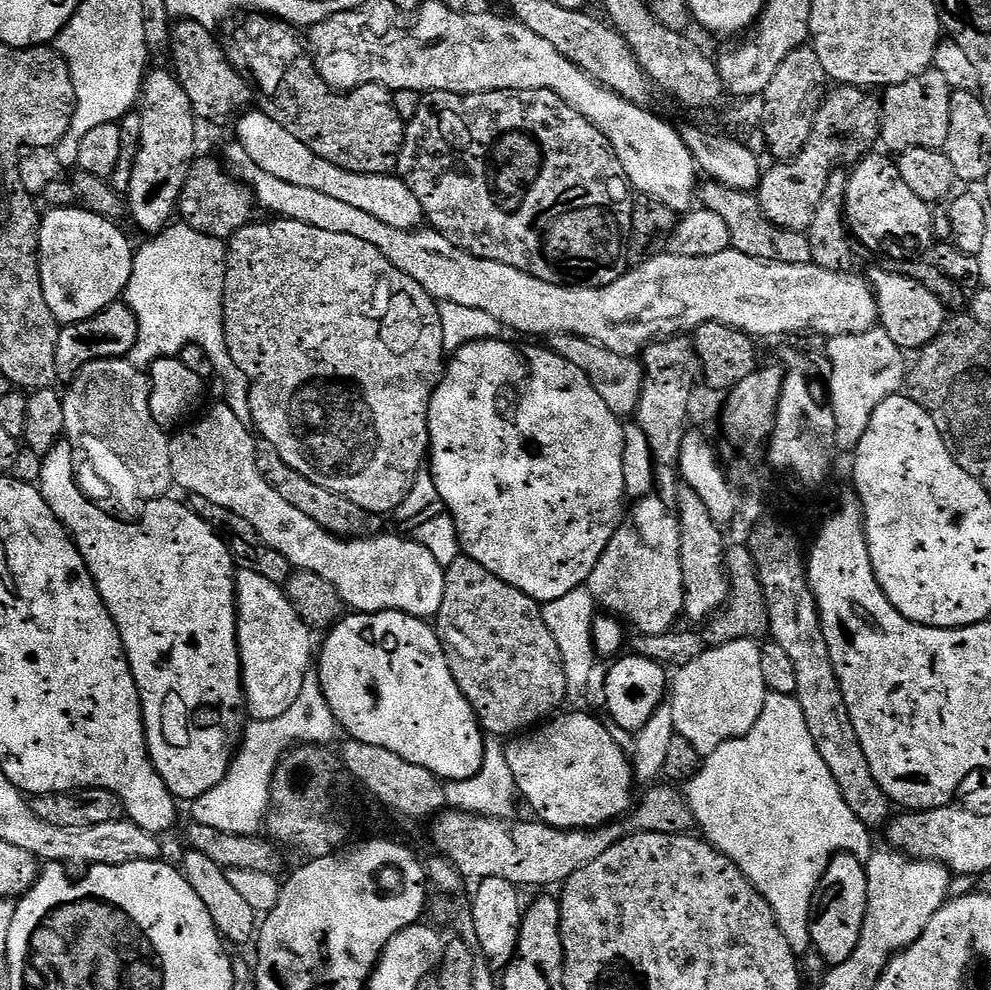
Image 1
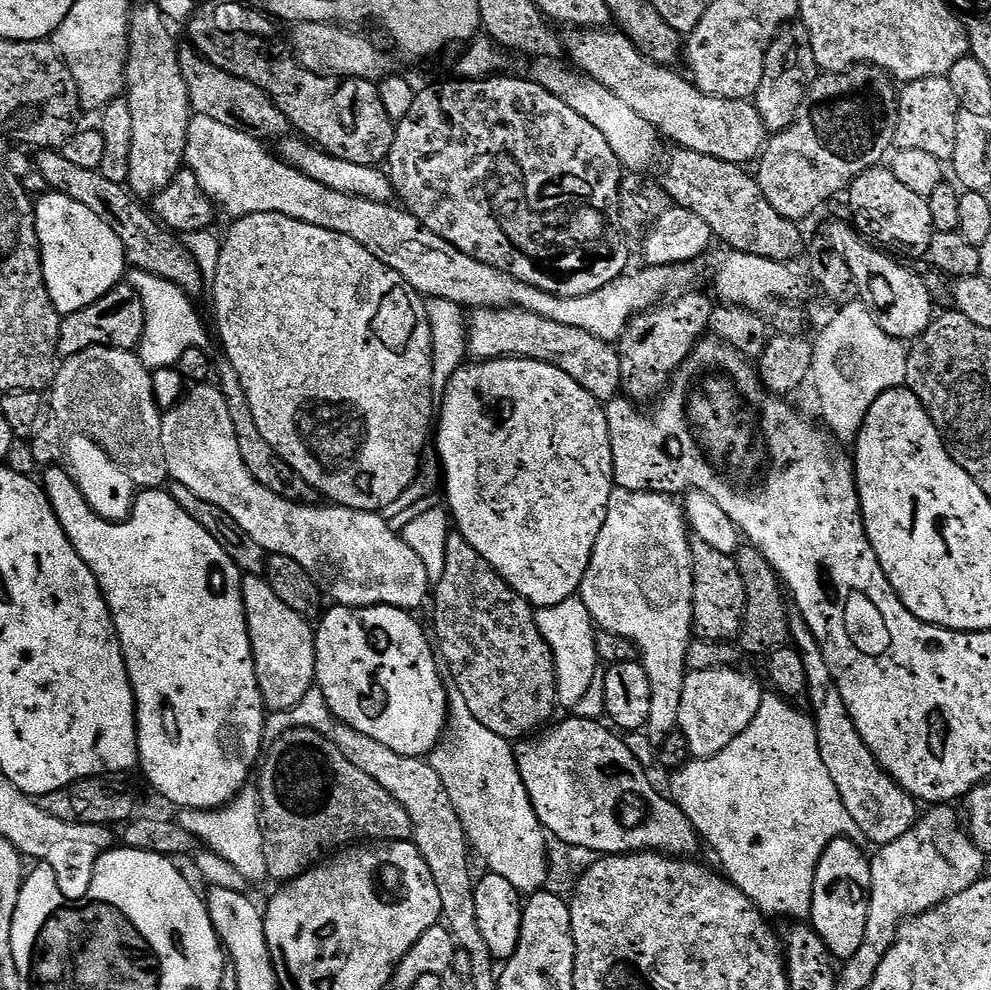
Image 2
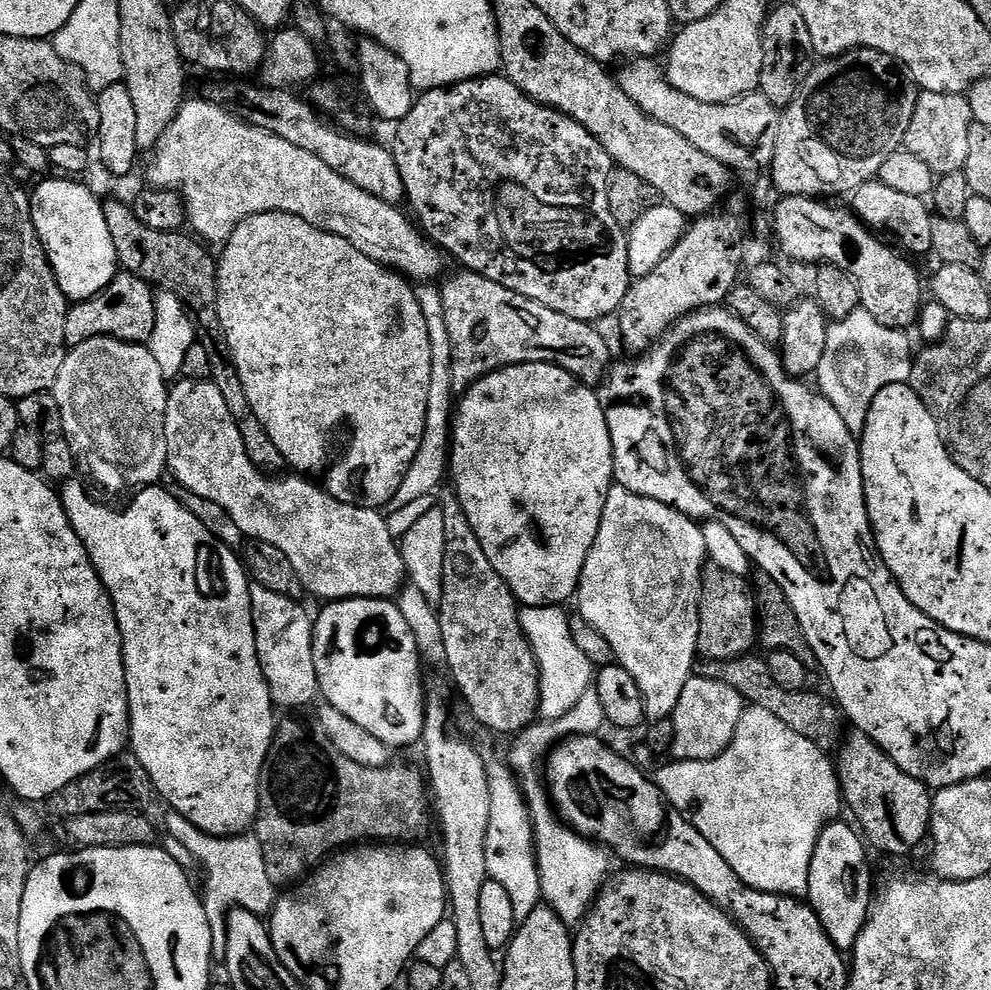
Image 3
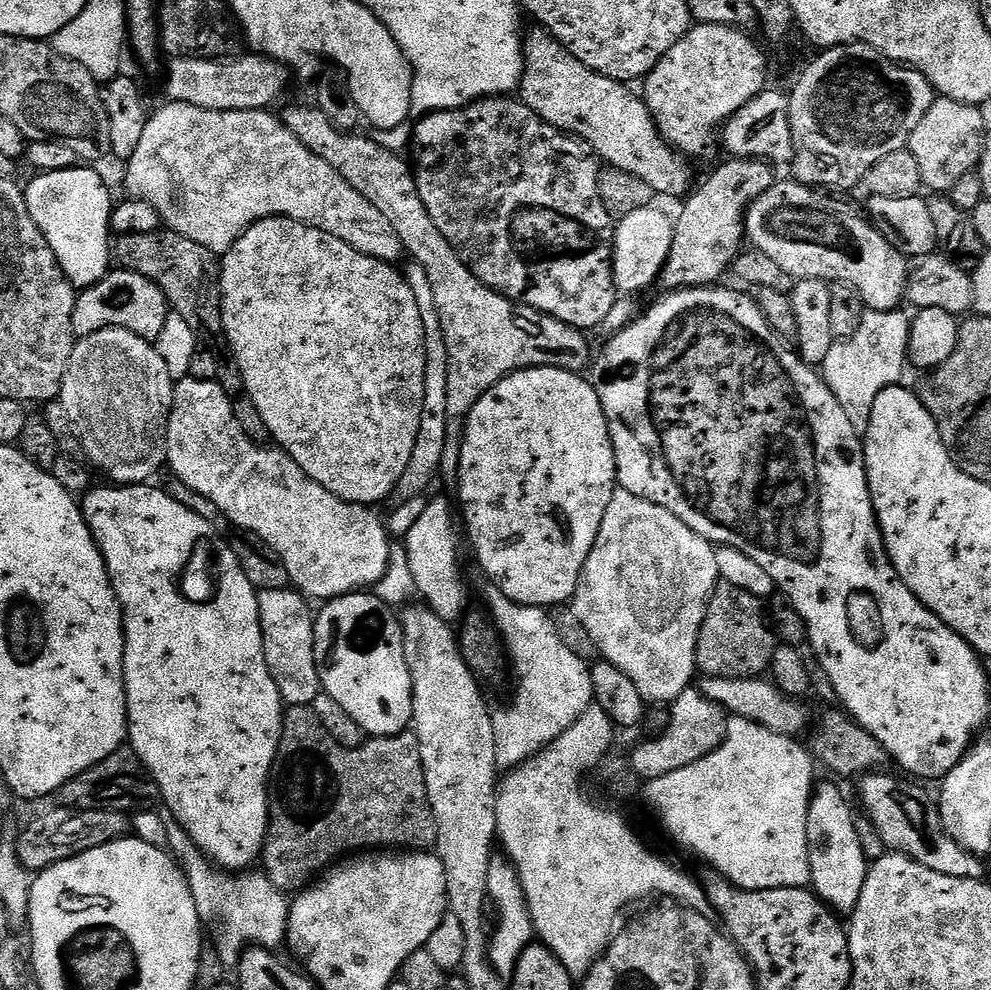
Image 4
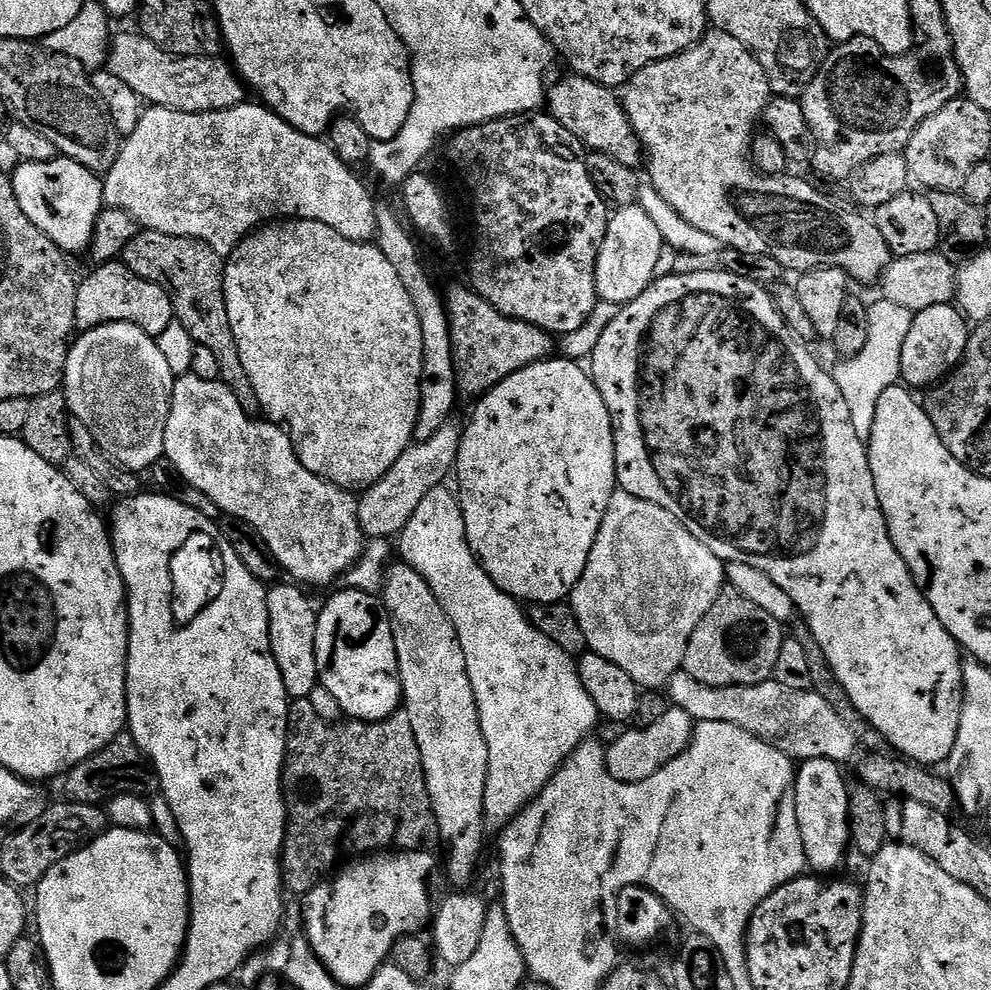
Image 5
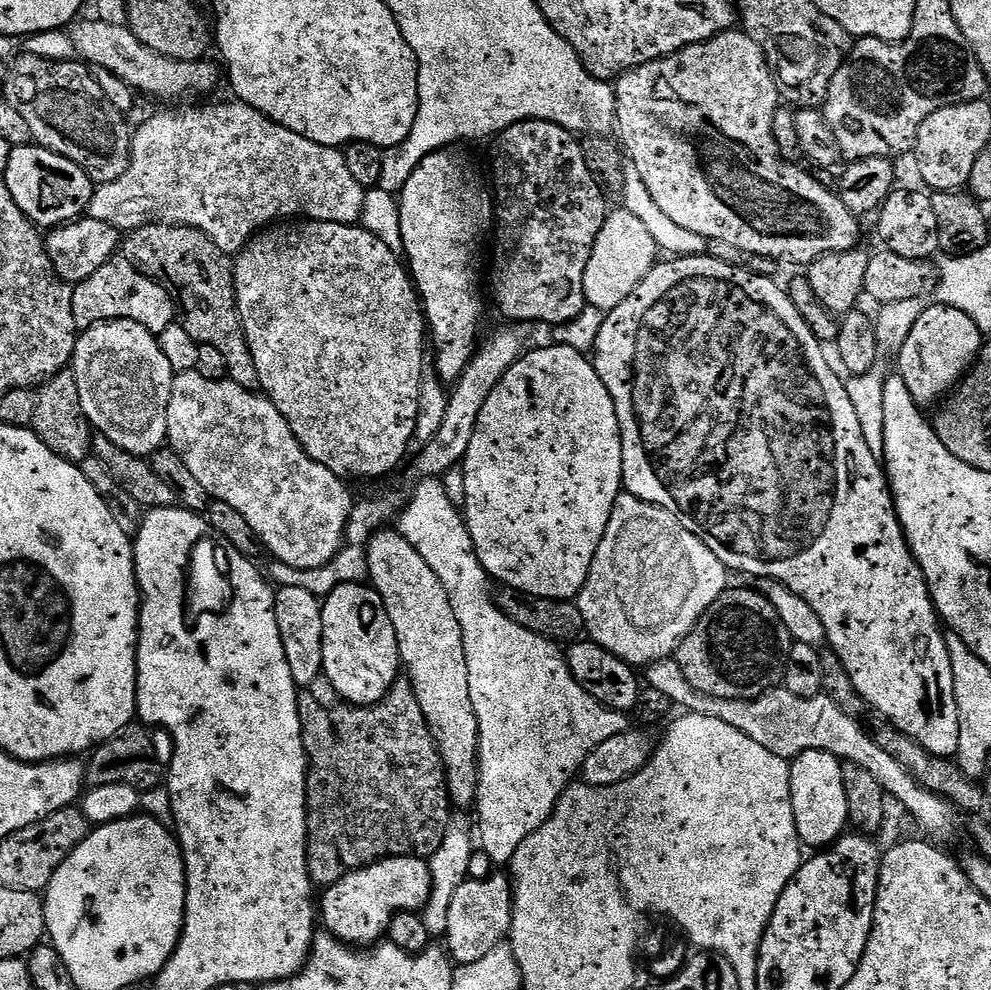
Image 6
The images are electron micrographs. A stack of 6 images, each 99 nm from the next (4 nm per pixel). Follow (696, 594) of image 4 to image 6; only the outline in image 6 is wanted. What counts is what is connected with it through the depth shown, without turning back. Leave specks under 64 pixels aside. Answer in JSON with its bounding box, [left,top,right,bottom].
[574,494,730,666]

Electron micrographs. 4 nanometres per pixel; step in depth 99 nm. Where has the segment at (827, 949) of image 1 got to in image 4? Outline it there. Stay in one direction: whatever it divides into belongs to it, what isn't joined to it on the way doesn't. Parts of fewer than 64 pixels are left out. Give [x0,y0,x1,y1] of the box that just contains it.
[806,785,870,914]

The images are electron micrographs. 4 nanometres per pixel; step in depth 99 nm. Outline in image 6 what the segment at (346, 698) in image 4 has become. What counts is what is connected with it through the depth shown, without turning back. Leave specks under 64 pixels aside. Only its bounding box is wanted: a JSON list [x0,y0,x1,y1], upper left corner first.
[322,583,401,706]

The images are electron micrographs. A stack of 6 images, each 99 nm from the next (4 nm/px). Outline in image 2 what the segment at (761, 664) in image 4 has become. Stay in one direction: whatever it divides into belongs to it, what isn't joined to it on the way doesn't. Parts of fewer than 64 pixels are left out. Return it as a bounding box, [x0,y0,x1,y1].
[692,540,746,642]

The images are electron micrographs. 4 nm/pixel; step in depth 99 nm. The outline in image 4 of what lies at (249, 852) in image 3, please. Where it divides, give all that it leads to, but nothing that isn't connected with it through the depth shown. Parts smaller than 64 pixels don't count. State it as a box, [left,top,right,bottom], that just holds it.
[159,806,290,965]

